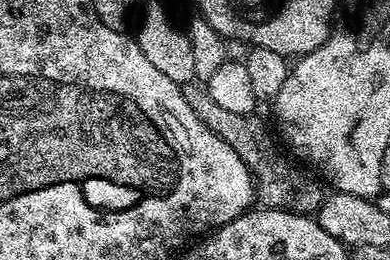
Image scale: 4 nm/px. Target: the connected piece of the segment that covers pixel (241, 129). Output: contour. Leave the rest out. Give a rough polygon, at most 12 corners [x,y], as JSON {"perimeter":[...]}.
{"perimeter":[[199,82],[186,105],[251,169],[264,207],[313,214],[326,198],[281,157],[257,116],[220,108]]}

